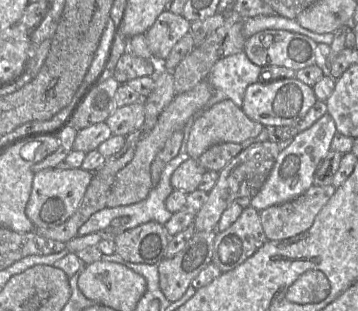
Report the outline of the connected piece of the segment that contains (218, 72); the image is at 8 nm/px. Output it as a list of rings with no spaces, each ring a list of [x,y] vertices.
[[[244,52],[221,58],[207,76],[213,93],[206,106],[230,99],[241,108],[247,86],[260,81],[260,72],[261,67],[252,63]]]

